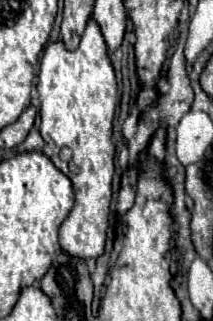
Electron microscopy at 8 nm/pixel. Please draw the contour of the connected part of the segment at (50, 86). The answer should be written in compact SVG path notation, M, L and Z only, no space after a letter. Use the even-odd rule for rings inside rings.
M89 20L75 52L65 50L61 42L49 44L43 50L37 92L41 96L41 136L53 150L53 164L69 176L75 188L75 206L59 230L61 250L73 258L97 260L105 252L109 226L111 178L115 172L115 144L111 136L119 92L113 66L107 56L107 46L93 20ZM61 148L69 148L73 152L77 174L71 174L67 162L59 158Z

